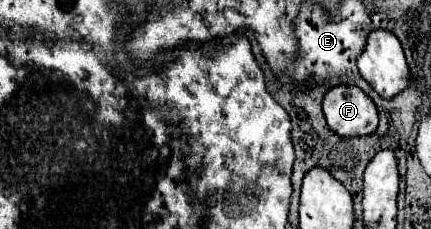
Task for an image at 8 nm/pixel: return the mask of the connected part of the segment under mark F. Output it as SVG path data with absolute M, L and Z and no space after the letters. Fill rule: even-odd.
M334 86L324 96L324 116L338 136L368 136L378 126L378 110L358 86Z

